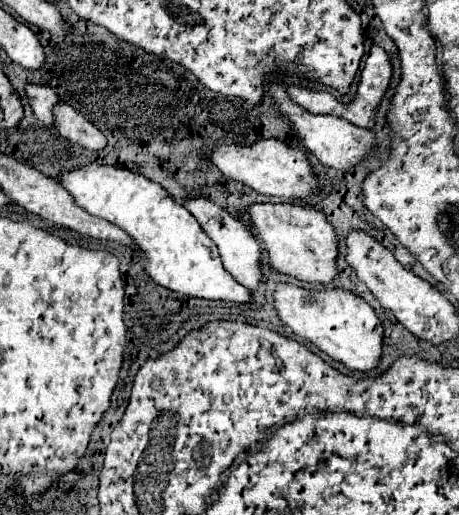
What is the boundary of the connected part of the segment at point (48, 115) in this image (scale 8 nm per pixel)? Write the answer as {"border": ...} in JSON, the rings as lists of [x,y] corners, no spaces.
{"border":[[[30,82],[24,86],[24,90],[26,90],[28,104],[30,104],[32,112],[36,114],[36,118],[40,122],[44,122],[46,126],[50,126],[52,124],[52,106],[60,100],[58,94],[48,86],[30,84]]]}

